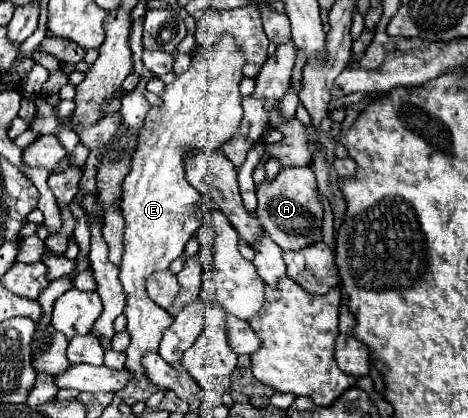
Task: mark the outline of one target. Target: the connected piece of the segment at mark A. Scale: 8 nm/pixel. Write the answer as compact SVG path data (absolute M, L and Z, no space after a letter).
M310 167L280 169L272 181L256 185L256 195L260 225L280 249L302 249L322 241L322 205L316 197L316 177Z

